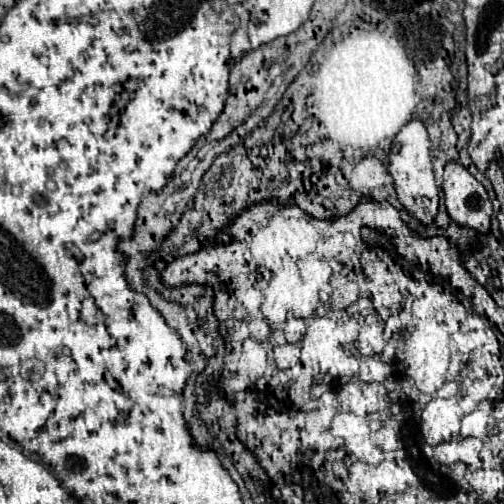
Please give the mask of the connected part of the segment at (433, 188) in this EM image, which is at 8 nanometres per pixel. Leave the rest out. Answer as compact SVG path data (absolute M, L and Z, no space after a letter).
M411 120L405 124L399 134L395 136L391 150L389 150L389 174L395 180L395 190L399 202L423 224L431 224L437 214L439 204L439 190L433 178L433 164L431 164L431 138L427 128L421 120Z

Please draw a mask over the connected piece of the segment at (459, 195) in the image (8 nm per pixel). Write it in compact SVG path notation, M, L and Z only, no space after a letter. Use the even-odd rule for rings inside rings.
M449 162L443 174L443 192L449 216L459 226L469 226L479 232L489 230L493 206L485 186L467 172L459 162Z

